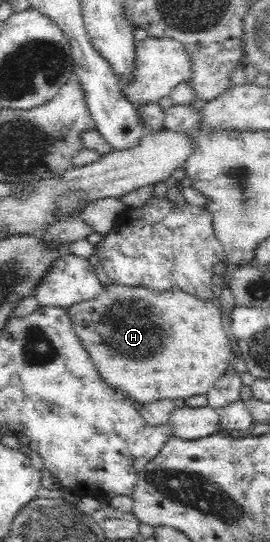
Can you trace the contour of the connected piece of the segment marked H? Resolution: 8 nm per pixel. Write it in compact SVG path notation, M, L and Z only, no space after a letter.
M103 285L91 300L76 302L66 311L73 332L88 351L100 377L141 404L205 395L215 379L225 372L227 359L232 353L226 326L221 324L220 308L176 286L154 291L147 287Z

